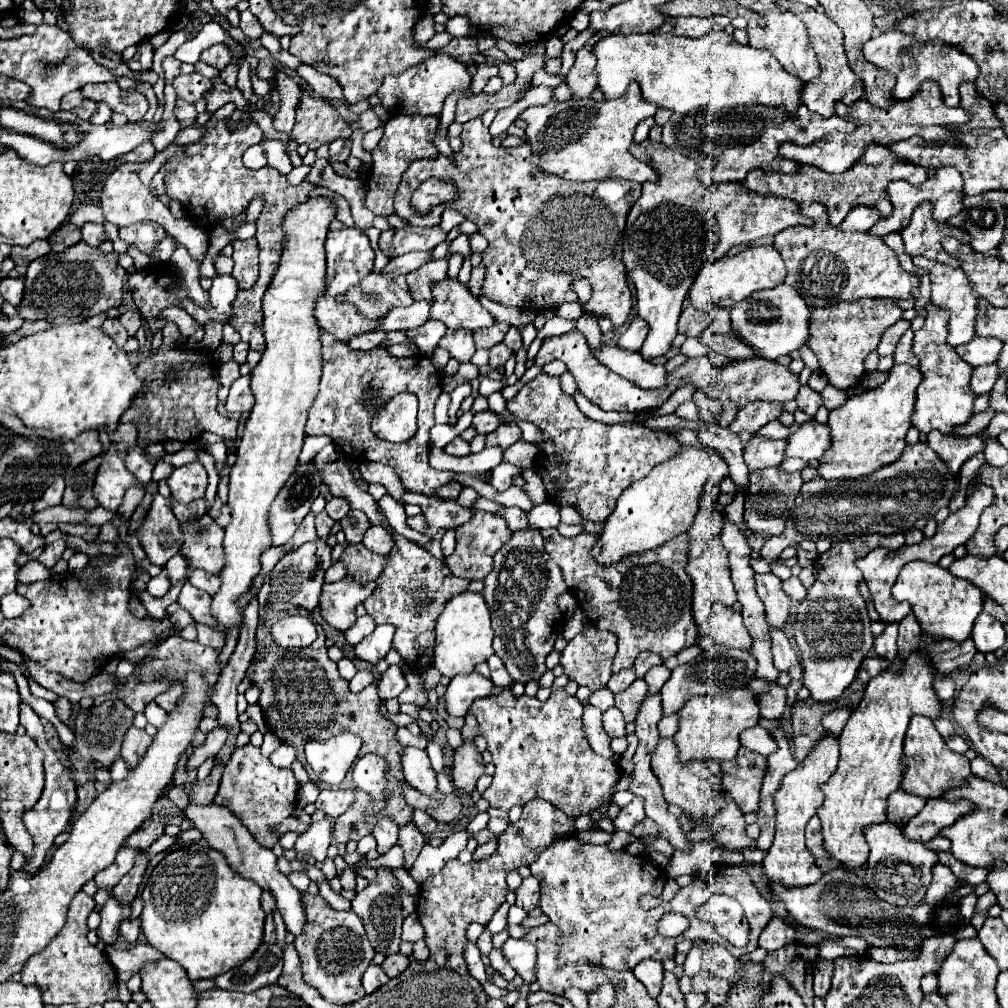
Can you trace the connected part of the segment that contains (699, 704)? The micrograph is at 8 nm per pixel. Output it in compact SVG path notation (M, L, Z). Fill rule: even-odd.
M737 688L715 696L695 696L679 710L679 730L673 736L679 748L679 762L733 760L739 750L739 734L759 722L759 706L749 688Z

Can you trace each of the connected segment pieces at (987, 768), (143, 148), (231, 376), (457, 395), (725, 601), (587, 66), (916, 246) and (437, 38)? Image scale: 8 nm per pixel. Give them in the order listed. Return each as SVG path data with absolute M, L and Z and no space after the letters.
M977 756L975 760L971 760L971 772L973 772L977 778L983 778L983 780L989 780L989 782L995 782L995 784L1001 782L999 770L997 770L991 762L987 762L987 760L979 758L979 756Z
M143 142L143 144L139 144L135 150L127 152L123 158L111 160L109 166L117 166L117 164L121 164L121 162L147 162L147 160L151 160L151 158L155 156L155 152L157 152L157 150L153 148L151 142Z
M229 360L229 362L221 364L221 368L219 368L219 402L227 400L229 388L239 376L241 376L239 374L239 364L235 360Z
M461 384L451 392L451 406L449 406L449 424L457 424L457 410L461 406L461 402L471 396L471 384Z
M715 536L715 540L711 540L711 544L707 546L707 552L703 552L703 556L699 556L697 560L691 560L687 564L687 574L693 580L693 620L698 627L699 636L706 636L711 606L715 602L721 602L723 606L733 606L737 600L737 594L735 594L733 582L731 582L727 550L723 548L719 536Z
M581 48L577 52L575 66L565 76L567 86L573 90L573 98L589 98L595 90L595 56L589 48Z
M921 202L915 208L911 222L901 230L901 238L905 244L905 252L909 256L925 256L929 260L935 260L953 268L959 266L959 260L945 254L945 250L941 248L939 224L931 218L931 204L927 202Z
M441 32L441 34L435 34L431 40L427 40L425 44L421 44L421 48L437 52L437 50L441 50L443 46L447 46L447 44L451 42L451 38L453 38L451 34L447 34L447 32Z

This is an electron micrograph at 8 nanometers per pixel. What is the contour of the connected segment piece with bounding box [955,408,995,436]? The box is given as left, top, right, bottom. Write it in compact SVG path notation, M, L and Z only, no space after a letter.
M987 408L985 412L971 416L971 420L969 420L969 422L965 422L965 424L961 424L961 426L957 426L957 428L955 428L955 434L957 434L957 436L979 434L981 430L985 430L985 428L987 428L987 424L989 424L989 420L993 418L993 414L995 414L995 412L993 412L991 408Z

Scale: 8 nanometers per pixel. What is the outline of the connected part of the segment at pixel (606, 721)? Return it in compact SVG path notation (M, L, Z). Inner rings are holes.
M609 708L607 712L603 712L603 728L609 734L609 738L625 736L625 720L623 720L623 714L617 708Z

